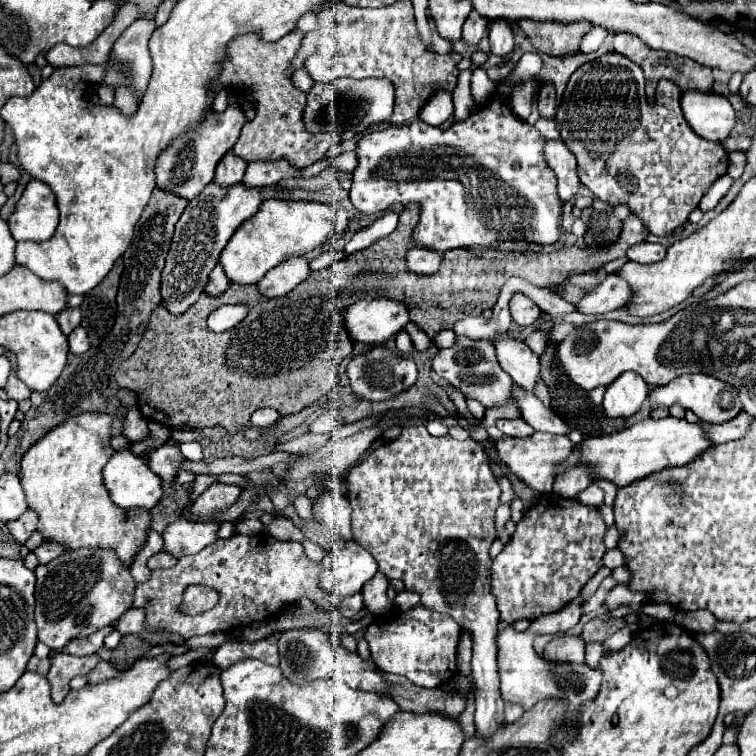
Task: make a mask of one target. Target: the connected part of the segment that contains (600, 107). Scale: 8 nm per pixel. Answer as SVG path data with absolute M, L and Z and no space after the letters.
M608 52L608 54L604 54L604 56L596 58L596 60L580 66L580 68L572 74L572 78L570 78L570 82L568 82L568 86L566 86L566 90L564 90L562 102L560 102L560 106L558 106L556 122L560 124L562 142L570 148L570 152L572 152L572 154L576 156L576 160L578 160L578 178L580 178L580 182L582 182L596 198L600 198L604 204L608 204L608 206L612 206L612 208L616 208L616 206L628 206L630 212L636 214L636 216L642 220L642 224L644 224L652 234L656 234L656 236L668 236L674 228L682 226L682 224L688 220L688 216L690 216L690 212L692 212L694 208L698 208L698 202L700 202L700 198L704 196L704 192L706 192L720 176L726 174L726 170L728 170L728 152L726 152L726 148L724 148L720 142L716 142L716 140L706 140L706 138L694 134L694 130L690 128L690 124L688 124L686 118L682 116L682 108L680 108L680 94L682 94L682 92L680 92L680 88L678 88L674 82L670 82L670 80L660 80L658 86L656 86L656 98L654 98L654 102L650 102L650 100L646 98L644 88L646 88L646 80L644 80L642 68L640 68L638 64L630 62L624 54Z

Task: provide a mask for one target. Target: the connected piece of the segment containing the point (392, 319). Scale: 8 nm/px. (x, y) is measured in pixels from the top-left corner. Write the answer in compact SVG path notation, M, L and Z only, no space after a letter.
M374 298L370 302L360 300L352 306L348 306L348 310L344 312L344 322L346 322L346 328L352 336L352 340L366 342L366 344L380 344L380 342L396 336L400 330L404 330L404 326L410 322L410 308L406 302L392 300L392 298Z

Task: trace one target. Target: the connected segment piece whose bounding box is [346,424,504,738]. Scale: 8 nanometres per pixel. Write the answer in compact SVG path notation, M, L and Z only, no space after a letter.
M422 424L404 426L402 434L378 446L362 462L358 462L346 476L352 506L352 532L354 540L366 548L380 572L390 580L398 578L406 590L418 592L422 606L434 612L452 616L464 630L472 632L472 680L476 700L476 730L488 738L490 730L502 722L504 700L500 694L498 674L498 624L500 612L490 586L490 546L498 538L494 512L500 504L500 488L492 476L486 452L476 440L454 440L452 436L430 436Z

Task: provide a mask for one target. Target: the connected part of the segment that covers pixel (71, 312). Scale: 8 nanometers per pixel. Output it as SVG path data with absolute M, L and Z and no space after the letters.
M64 308L60 314L56 314L56 320L58 320L62 332L68 336L74 326L80 326L80 320L82 320L80 308Z

